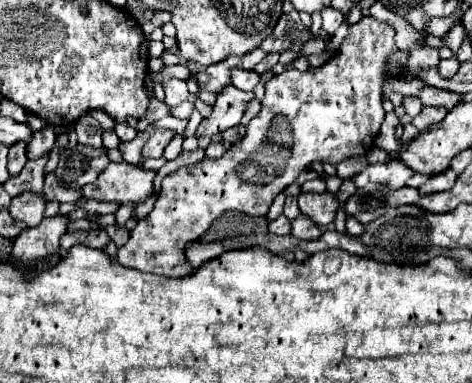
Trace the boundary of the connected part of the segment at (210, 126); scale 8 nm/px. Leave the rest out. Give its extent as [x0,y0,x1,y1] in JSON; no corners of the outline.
[196,85,242,137]

